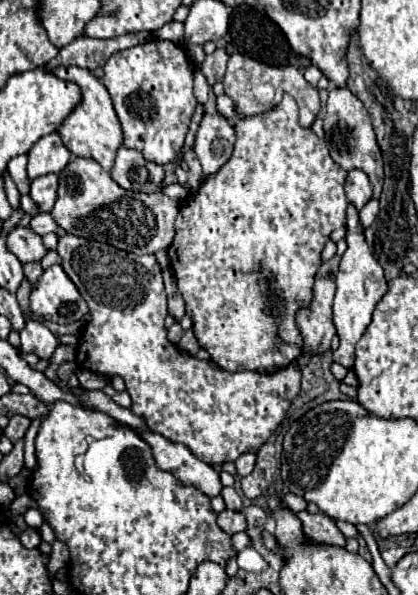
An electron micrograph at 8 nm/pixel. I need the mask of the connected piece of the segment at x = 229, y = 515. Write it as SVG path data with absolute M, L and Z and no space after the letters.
M224 510L218 514L218 526L228 532L228 534L236 534L246 530L246 516L244 512L236 512L236 510Z

